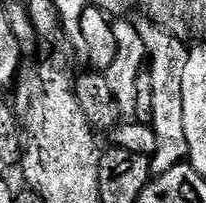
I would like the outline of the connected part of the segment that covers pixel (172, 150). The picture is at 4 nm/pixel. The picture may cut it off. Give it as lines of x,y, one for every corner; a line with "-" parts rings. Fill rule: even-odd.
146,16
140,17
140,21
136,21
134,25
147,49
146,65
149,67
149,78
151,74
151,118
149,118
149,125
156,134
156,150
150,155
150,170
152,177
159,177
180,165
187,158
185,100
181,100
181,76
185,76
185,64
189,50
178,38
174,38
172,34
150,22

